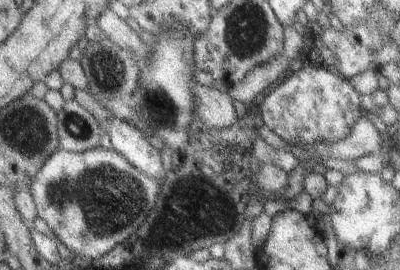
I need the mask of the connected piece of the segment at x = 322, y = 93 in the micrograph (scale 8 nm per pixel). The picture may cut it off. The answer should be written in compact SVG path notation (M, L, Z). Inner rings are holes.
M320 62L290 71L270 93L263 96L259 120L285 142L310 144L318 140L337 142L350 134L355 120L363 113L360 94L349 80Z

